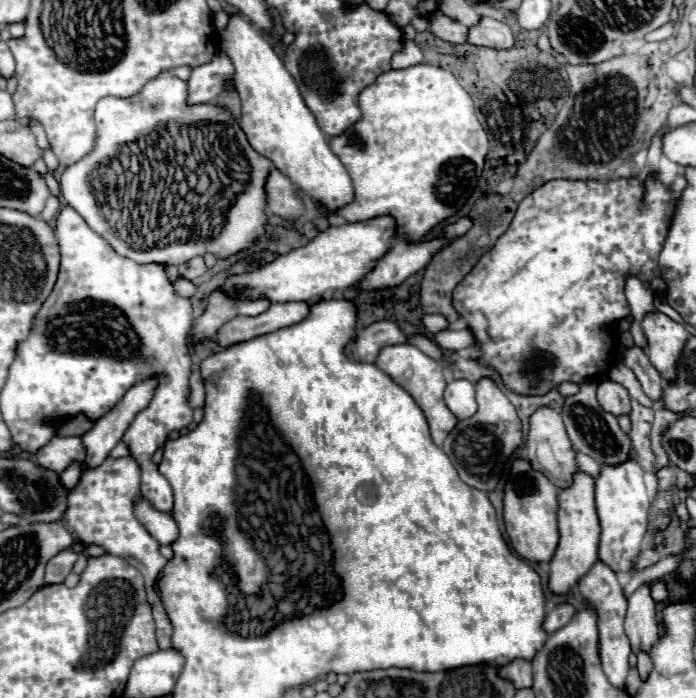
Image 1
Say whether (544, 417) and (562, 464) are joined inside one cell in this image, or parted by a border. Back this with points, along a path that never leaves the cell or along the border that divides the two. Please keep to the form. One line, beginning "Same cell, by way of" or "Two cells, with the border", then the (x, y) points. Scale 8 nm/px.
Same cell, by way of (559, 433)

